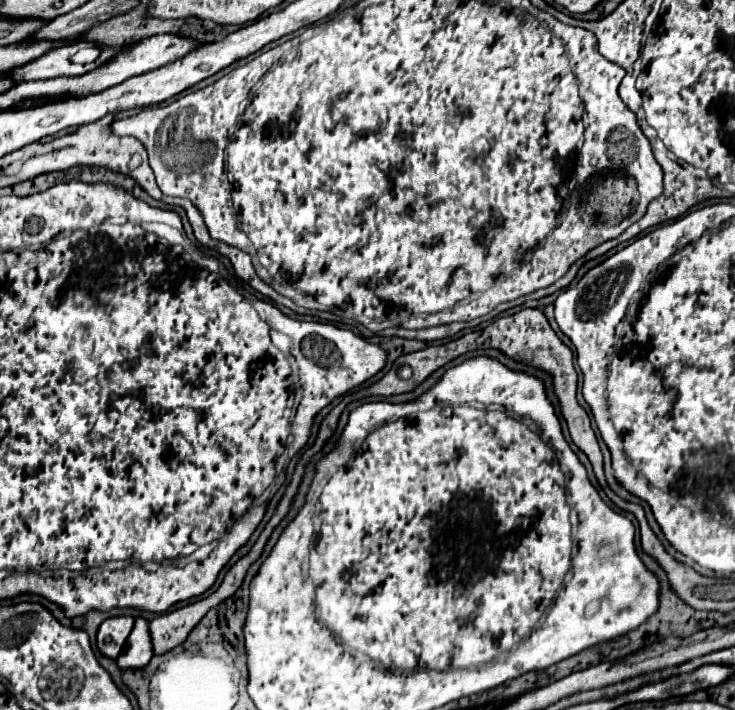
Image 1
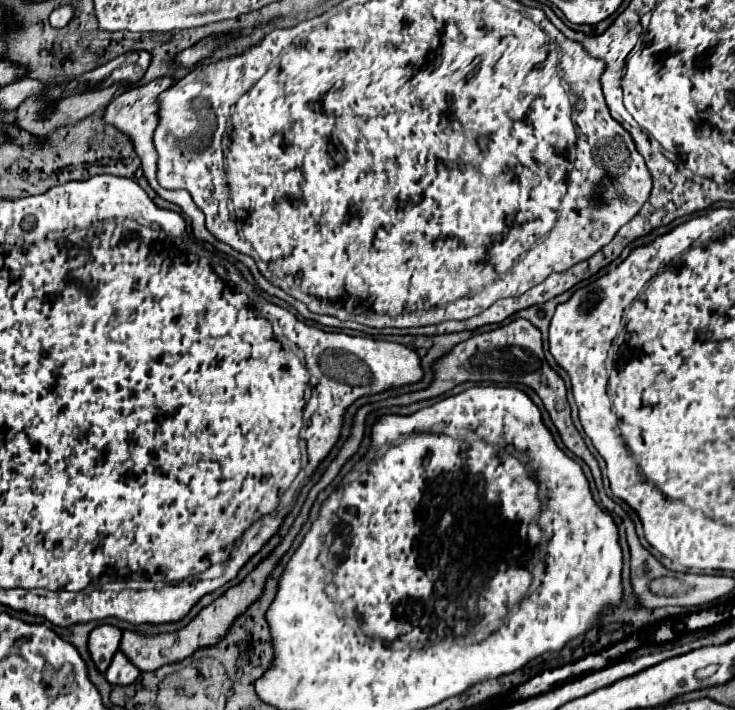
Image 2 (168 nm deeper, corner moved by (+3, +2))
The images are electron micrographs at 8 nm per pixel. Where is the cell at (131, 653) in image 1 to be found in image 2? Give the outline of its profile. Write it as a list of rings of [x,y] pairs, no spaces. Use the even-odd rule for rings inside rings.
[[[117,651],[105,677],[111,685],[129,685],[139,677],[139,669],[133,667],[133,663],[127,659],[127,655],[123,651]]]

